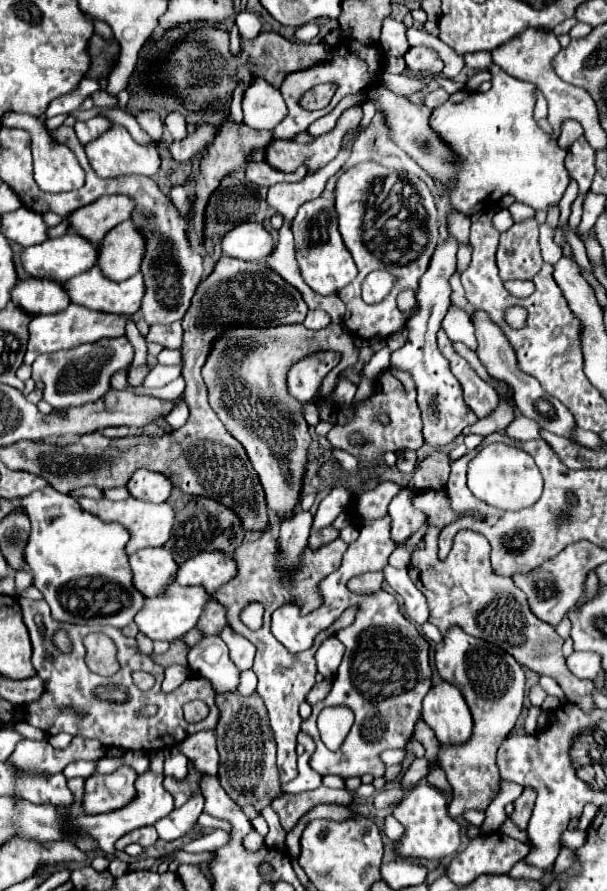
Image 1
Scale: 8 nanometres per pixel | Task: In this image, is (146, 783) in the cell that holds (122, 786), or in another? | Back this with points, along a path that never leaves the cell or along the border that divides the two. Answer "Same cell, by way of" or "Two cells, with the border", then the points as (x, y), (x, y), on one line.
Two cells, with the border (88, 815), (116, 810), (131, 802), (136, 794), (134, 783), (138, 774)

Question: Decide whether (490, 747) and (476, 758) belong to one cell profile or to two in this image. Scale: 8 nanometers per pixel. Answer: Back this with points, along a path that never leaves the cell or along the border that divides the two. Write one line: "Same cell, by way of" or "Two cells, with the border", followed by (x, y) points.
Same cell, by way of (479, 748)

